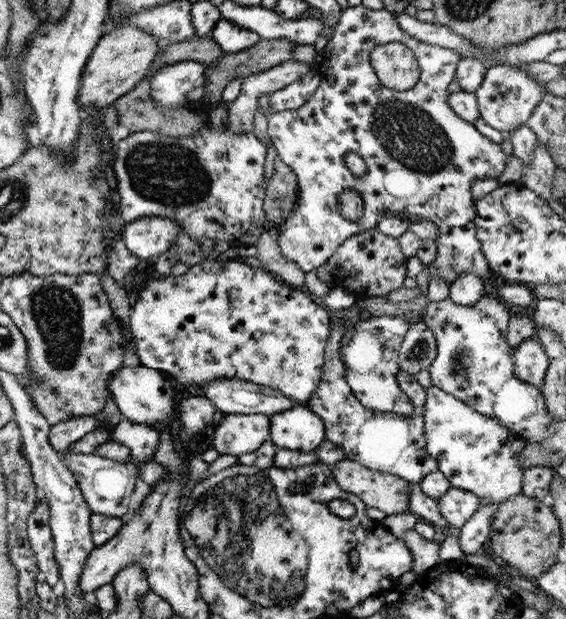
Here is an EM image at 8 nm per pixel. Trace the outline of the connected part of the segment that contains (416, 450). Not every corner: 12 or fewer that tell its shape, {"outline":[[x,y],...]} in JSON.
{"outline":[[331,326],[305,406],[323,438],[368,470],[418,483],[438,471],[425,452],[426,389],[399,370],[413,411],[363,407],[345,381]]}

